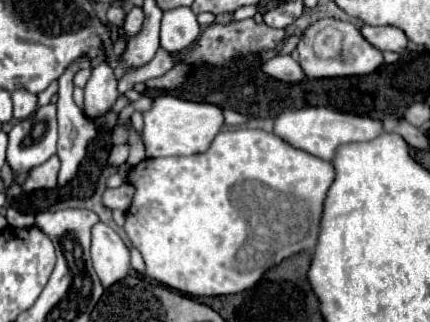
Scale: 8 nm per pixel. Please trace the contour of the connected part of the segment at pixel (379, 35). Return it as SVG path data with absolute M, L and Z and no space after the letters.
M362 26L362 36L382 52L384 50L402 52L406 48L406 44L408 44L408 36L396 26L380 26L380 28Z

